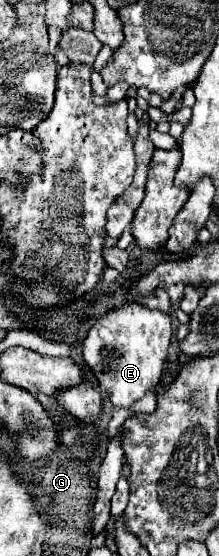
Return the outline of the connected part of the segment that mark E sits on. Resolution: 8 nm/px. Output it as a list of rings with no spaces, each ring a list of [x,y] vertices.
[[[125,303],[93,323],[83,339],[83,359],[109,393],[111,403],[129,409],[147,391],[159,387],[171,335],[171,315],[159,309],[147,309],[139,303]]]

